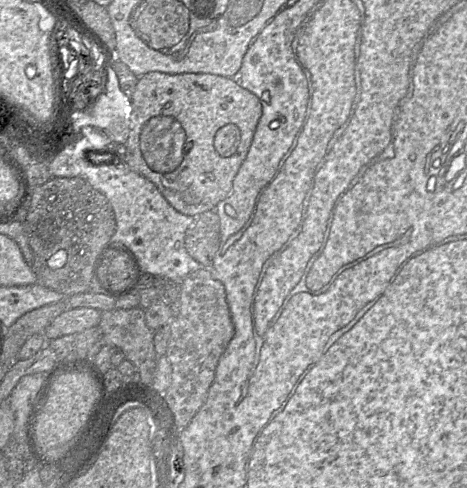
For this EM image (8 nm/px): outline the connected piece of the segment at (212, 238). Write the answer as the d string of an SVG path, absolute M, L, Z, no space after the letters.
M215 210L195 217L194 223L186 231L185 248L202 267L212 267L220 248L220 219Z

